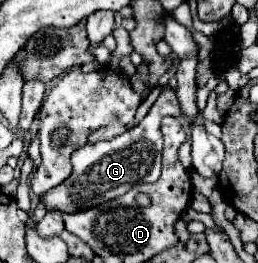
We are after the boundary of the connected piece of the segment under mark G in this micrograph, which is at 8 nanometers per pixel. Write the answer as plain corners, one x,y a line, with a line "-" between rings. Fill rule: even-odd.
162,87
158,99
150,107
148,115
140,121
140,125
126,129
122,135
110,141
88,143
80,147
80,151
72,155
72,165
74,165
72,175
64,183
60,183
60,187
54,187
52,191
40,197
44,207
62,209
62,211
82,211
88,207
96,207
98,203
104,203
108,199
120,197
138,183
140,185
154,183
160,177
160,159
162,159
162,149
164,149
160,121
166,115
182,117
180,103
172,87

